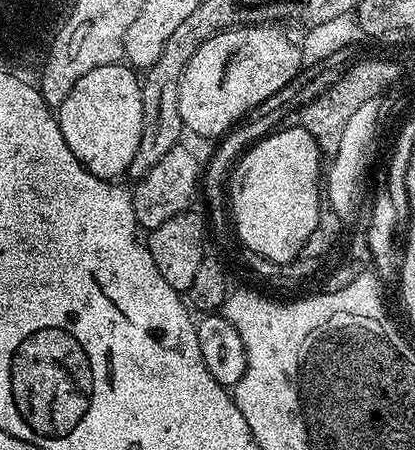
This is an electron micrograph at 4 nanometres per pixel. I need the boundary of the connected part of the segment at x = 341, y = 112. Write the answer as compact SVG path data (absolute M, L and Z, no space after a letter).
M375 57L361 58L352 64L348 72L338 81L330 85L320 96L290 110L283 116L284 127L301 127L314 137L321 153L335 153L342 142L342 133L349 124L350 117L368 101L368 96L376 94L380 87L390 81L392 71L388 65L380 63Z

